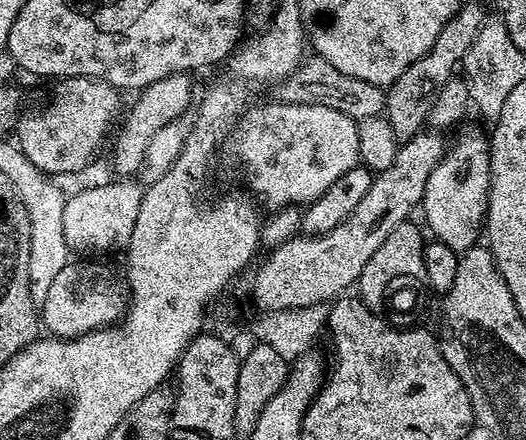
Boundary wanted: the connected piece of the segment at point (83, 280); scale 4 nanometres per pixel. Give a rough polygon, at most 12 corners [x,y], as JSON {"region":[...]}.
{"region":[[70,261],[39,305],[50,336],[125,318],[129,284],[105,261]]}

